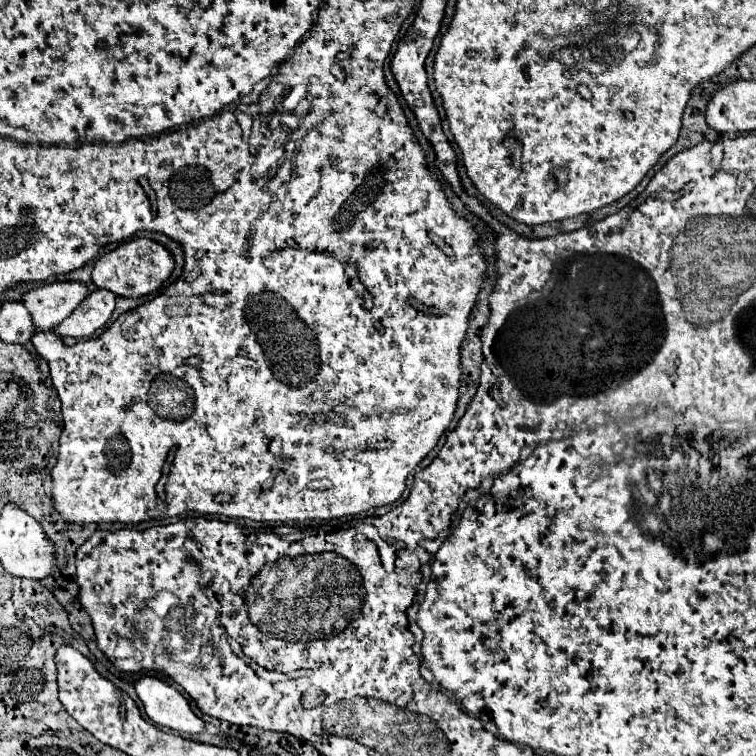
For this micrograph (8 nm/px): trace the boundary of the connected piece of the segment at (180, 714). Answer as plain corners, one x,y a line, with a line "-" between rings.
141,677
135,683
135,691
153,723
183,735
199,735
205,731
205,721
191,711
187,699
169,683
157,677

